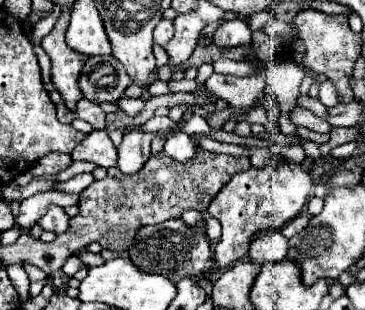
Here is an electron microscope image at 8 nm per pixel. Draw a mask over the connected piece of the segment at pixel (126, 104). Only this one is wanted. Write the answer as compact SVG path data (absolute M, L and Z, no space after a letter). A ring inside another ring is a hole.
M123 97L123 99L117 101L117 105L119 105L121 111L125 111L125 115L135 117L135 115L139 115L145 109L145 99L143 97L139 97L139 99L125 99Z

